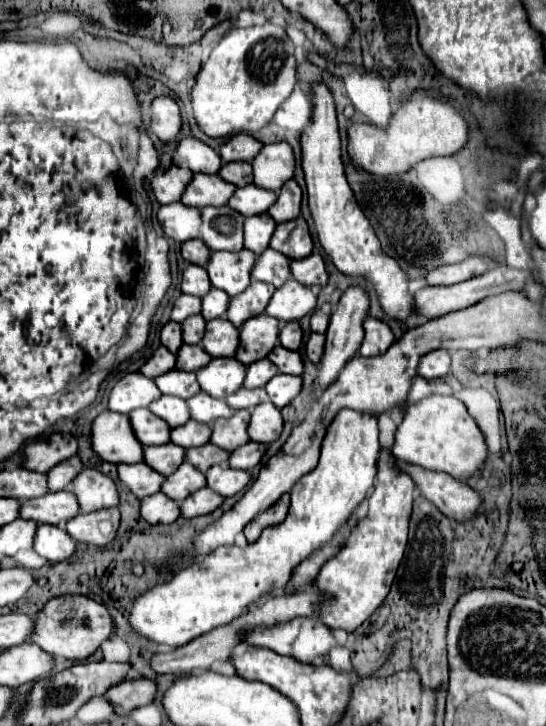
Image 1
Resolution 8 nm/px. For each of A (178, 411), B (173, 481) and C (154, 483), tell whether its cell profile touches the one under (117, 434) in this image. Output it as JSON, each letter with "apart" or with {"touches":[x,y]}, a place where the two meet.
{"A":"apart","B":"apart","C":{"touches":[130,463]}}

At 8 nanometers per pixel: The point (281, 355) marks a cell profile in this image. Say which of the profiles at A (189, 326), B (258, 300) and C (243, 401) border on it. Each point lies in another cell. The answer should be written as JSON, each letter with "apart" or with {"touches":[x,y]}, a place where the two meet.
{"A":"apart","B":"apart","C":"apart"}

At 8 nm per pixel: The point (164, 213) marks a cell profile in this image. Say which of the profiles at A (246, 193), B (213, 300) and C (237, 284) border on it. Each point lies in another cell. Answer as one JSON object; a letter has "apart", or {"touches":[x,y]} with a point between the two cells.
{"A":"apart","B":"apart","C":"apart"}

